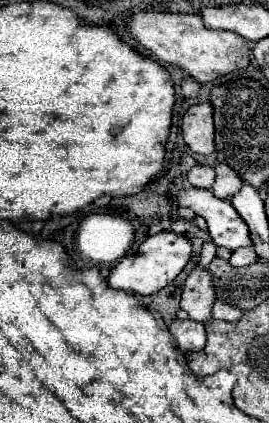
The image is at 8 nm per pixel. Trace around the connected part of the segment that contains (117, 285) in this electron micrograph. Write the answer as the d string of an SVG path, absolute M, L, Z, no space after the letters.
M162 231L152 237L146 237L144 243L140 243L138 251L134 255L126 255L110 273L108 277L108 287L126 291L126 293L136 293L136 295L152 295L170 285L180 271L186 267L186 263L192 257L192 245L184 235L172 233L172 231Z

